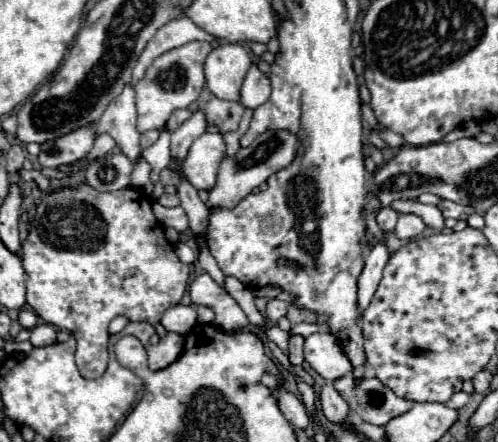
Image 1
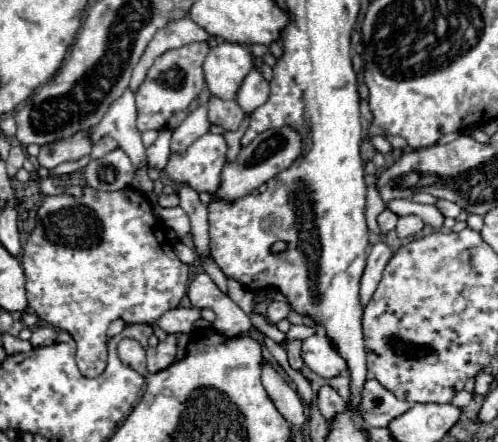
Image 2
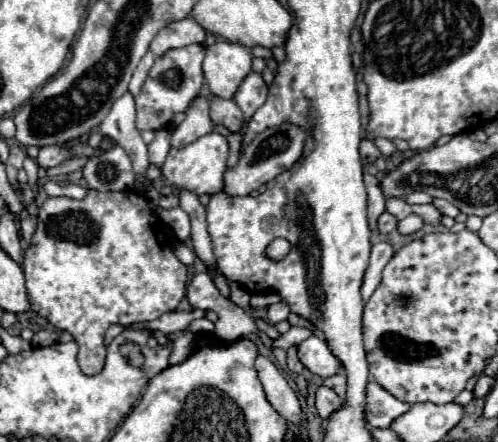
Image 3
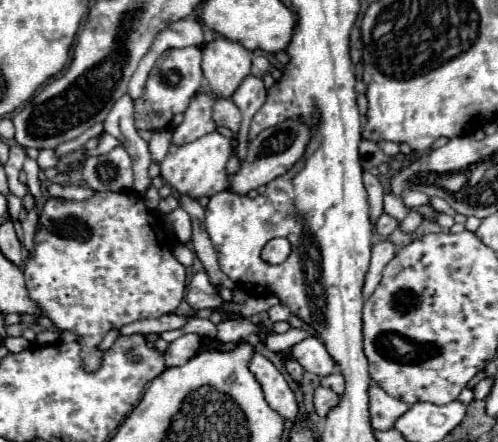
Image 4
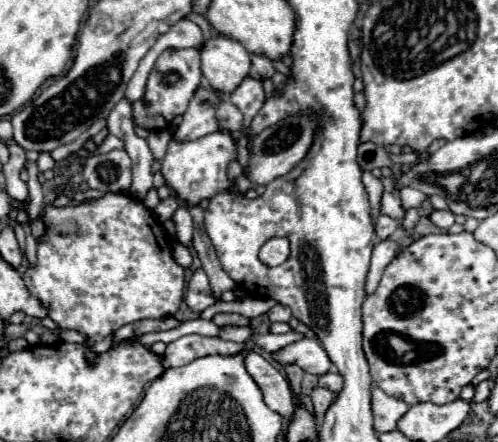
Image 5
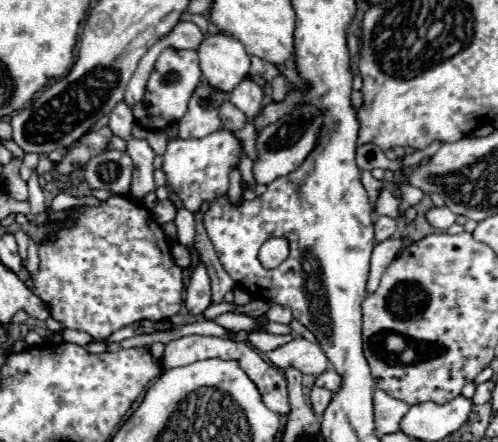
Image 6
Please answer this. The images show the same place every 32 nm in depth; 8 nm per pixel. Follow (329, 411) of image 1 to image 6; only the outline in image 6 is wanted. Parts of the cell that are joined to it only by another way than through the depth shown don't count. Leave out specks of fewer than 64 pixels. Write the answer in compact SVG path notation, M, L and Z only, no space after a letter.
M312 388L310 390L310 402L312 402L316 416L322 416L322 412L330 404L330 400L332 400L332 392L328 392L326 388Z

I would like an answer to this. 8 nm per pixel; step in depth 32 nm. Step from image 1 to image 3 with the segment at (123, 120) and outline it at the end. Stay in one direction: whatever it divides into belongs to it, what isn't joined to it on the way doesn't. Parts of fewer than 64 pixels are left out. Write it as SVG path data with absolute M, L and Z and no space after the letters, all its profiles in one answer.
M126 92L124 96L120 96L114 104L112 110L108 112L108 116L104 118L104 122L100 124L100 130L96 134L92 134L92 138L88 140L88 144L92 148L96 148L102 140L102 136L110 136L116 140L116 144L120 144L134 166L136 172L136 184L134 190L144 192L144 182L146 178L146 168L148 168L148 146L144 144L144 140L140 138L140 132L134 124L136 120L136 108L134 108L134 98L130 92Z

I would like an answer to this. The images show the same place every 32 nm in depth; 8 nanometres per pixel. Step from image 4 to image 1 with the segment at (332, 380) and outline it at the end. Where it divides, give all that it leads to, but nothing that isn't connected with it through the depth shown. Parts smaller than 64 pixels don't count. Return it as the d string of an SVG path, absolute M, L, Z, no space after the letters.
M348 374L334 380L334 388L348 400L350 410L368 424L386 426L392 418L412 408L410 400L398 398L378 378L364 378L362 384L356 384L352 374Z

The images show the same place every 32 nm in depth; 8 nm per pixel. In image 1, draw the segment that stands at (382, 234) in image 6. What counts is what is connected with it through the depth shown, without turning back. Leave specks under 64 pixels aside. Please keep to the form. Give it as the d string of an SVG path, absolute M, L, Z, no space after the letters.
M388 206L382 208L382 210L378 212L378 216L376 216L376 222L378 222L378 226L382 228L382 232L394 230L396 220L398 220L398 214L396 214L392 208L388 208Z

